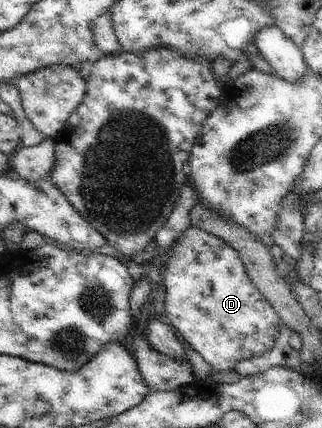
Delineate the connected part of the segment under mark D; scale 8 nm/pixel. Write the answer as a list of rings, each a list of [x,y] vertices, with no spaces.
[[[192,225],[171,247],[168,255],[166,317],[216,371],[235,369],[236,362],[264,355],[275,346],[279,339],[281,317],[255,286],[242,256],[232,244],[207,229]]]

